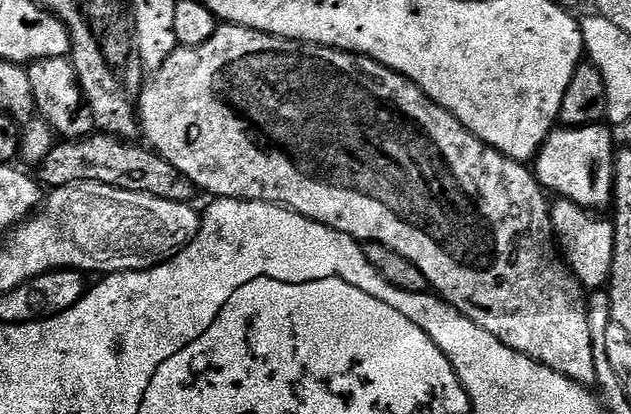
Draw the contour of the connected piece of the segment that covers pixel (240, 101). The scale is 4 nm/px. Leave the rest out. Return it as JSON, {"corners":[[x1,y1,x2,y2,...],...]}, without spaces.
{"corners":[[222,24,219,25,218,31,214,33,210,40,204,40,204,44,179,46,178,49,172,52,172,56,168,56,168,60,164,60,164,64,158,70,149,75,148,81,142,87,142,95,138,98,138,125,141,137,143,139,146,137,144,139,145,145,164,160,168,160,168,164,172,164,177,168,185,178,192,180,199,191,207,190,210,196,214,198,238,198,241,202,270,202,273,206,287,206,288,209,295,210,297,214,304,215,308,220,324,224,336,232,344,232,348,236,357,238,363,244,379,242,381,246,386,246,390,250,395,250,400,256,404,256,404,260,412,260,412,264,416,264,416,268,420,268,420,272,424,272,427,287,437,297,468,315,476,324,480,324,480,328,484,328,484,332,492,332,492,336,496,336,496,340,500,340,508,348,512,348,516,352,520,352,524,356,552,368,552,372,560,372,560,376,564,376,576,384,587,388,594,388,594,385,597,384,600,358,596,353,596,334,590,331,590,310,586,307,588,294,582,283,578,281,569,266,566,265,560,253,560,247,554,237,554,225,550,219,551,203,546,202,546,198,548,199,547,191,542,189,533,169,527,163,505,158,503,154,481,142,475,134,468,132,468,128,464,128,464,124,460,124,460,120,456,120,456,116,452,116,444,108,440,108,440,104,436,104,431,100,415,82,410,82,402,74,396,73,395,70,389,70,387,66,382,66,379,62,374,62,363,55,350,54,347,50,336,50,333,46,316,46,312,42,293,42,291,38,277,38,274,34,249,30,246,26]]}

